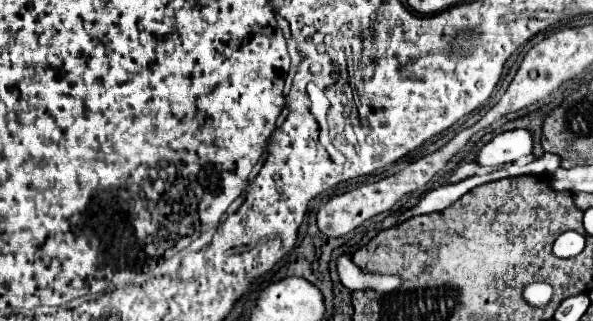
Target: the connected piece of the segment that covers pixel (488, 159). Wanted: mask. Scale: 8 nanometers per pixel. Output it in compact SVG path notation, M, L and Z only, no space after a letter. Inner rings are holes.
M526 129L504 131L488 141L474 161L482 167L502 167L504 163L514 163L520 157L532 153L532 135Z

